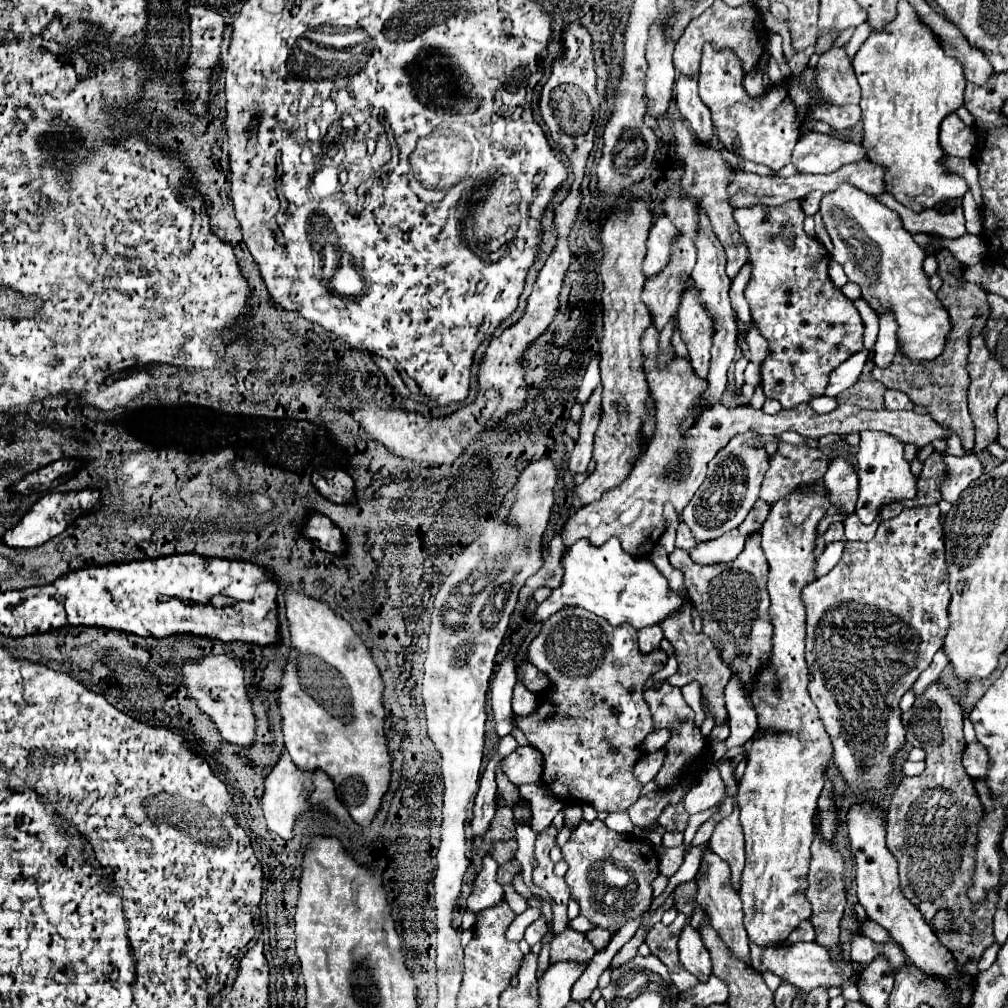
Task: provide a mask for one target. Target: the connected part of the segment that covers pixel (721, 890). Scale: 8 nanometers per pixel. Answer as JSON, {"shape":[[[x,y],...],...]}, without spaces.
{"shape":[[[710,846],[704,848],[702,854],[702,862],[700,862],[700,870],[696,874],[696,902],[708,912],[710,916],[710,924],[716,928],[716,932],[720,934],[720,938],[724,938],[726,946],[732,950],[732,954],[736,954],[736,958],[744,960],[746,964],[750,964],[750,948],[748,948],[748,934],[744,930],[744,914],[742,914],[742,902],[738,898],[738,892],[734,890],[732,882],[730,882],[730,866],[716,856]]]}

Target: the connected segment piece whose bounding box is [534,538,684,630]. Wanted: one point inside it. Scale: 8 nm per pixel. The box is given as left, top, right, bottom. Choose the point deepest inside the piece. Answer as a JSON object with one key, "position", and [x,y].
{"position":[604,579]}

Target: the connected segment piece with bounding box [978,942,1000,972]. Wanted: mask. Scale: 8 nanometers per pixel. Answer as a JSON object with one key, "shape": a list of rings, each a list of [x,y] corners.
{"shape":[[[994,942],[989,948],[985,950],[981,959],[978,962],[979,972],[986,971],[988,970],[988,968],[990,968],[990,966],[996,960],[999,950],[1000,946],[996,942]]]}

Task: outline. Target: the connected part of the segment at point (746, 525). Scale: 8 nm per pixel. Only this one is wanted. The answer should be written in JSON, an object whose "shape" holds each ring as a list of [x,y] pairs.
{"shape":[[[756,500],[756,506],[748,512],[748,518],[738,526],[740,534],[750,534],[750,532],[760,530],[768,512],[770,512],[770,504],[766,504],[764,500]]]}

